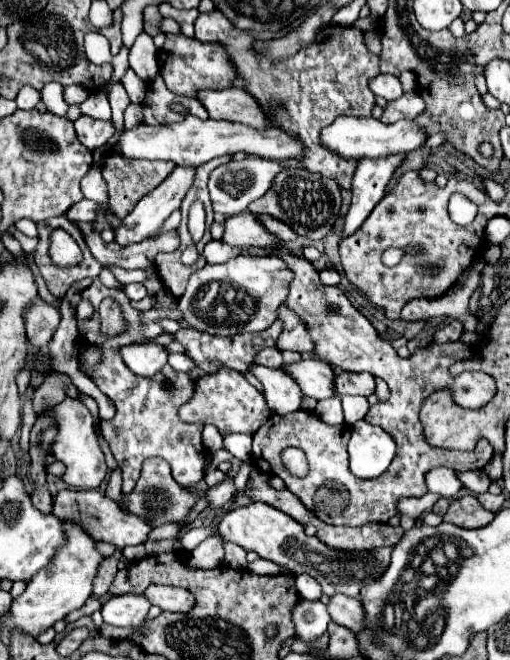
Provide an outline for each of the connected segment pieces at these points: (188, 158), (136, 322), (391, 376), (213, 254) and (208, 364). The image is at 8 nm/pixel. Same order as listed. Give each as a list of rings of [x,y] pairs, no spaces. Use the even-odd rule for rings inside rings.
[[[186,115],[184,121],[172,125],[138,125],[130,131],[124,131],[116,145],[94,149],[94,165],[100,165],[100,155],[116,151],[126,159],[170,159],[182,167],[198,167],[214,157],[232,155],[236,151],[244,151],[246,155],[258,155],[264,159],[292,159],[302,153],[302,141],[298,137],[290,137],[290,133],[278,133],[278,129],[254,129],[240,123],[230,121],[214,121],[214,119],[198,119],[194,115]]]
[[[82,279],[82,281],[74,283],[72,289],[66,293],[68,303],[80,303],[80,299],[88,299],[94,305],[94,317],[90,321],[78,323],[78,331],[82,333],[82,337],[88,343],[98,343],[98,345],[108,347],[108,353],[104,353],[102,363],[92,371],[90,379],[98,385],[98,389],[116,407],[114,419],[112,421],[102,421],[102,433],[104,433],[106,441],[110,443],[114,459],[122,467],[122,477],[124,477],[122,491],[130,493],[134,489],[134,483],[140,477],[142,463],[144,463],[144,459],[150,459],[150,457],[160,457],[160,459],[168,461],[170,467],[172,467],[174,479],[184,487],[192,487],[194,483],[198,483],[204,477],[204,459],[208,455],[204,445],[202,445],[202,439],[200,439],[204,425],[200,425],[200,423],[188,425],[188,423],[180,421],[178,419],[178,409],[180,409],[182,403],[186,403],[190,399],[190,395],[194,391],[194,381],[188,377],[188,373],[178,373],[168,365],[164,365],[162,371],[158,371],[150,379],[138,377],[138,375],[128,371],[128,367],[124,365],[124,361],[122,361],[122,357],[118,355],[116,349],[122,347],[122,345],[144,343],[146,339],[152,339],[152,337],[156,337],[164,331],[158,327],[158,323],[150,323],[148,327],[142,327],[138,311],[130,305],[126,295],[122,293],[122,289],[108,289],[100,283],[100,279],[94,279],[94,281]],[[104,297],[112,297],[120,303],[122,317],[128,325],[126,333],[106,337],[100,331],[98,305],[102,303]]]
[[[268,249],[266,253],[282,257],[282,261],[286,261],[288,269],[294,275],[290,283],[290,293],[286,297],[286,305],[310,329],[314,341],[312,355],[342,371],[368,371],[376,377],[382,377],[388,383],[390,399],[382,403],[380,425],[394,437],[398,449],[394,461],[390,463],[386,473],[382,473],[382,477],[358,479],[348,469],[348,453],[346,453],[346,445],[350,439],[348,425],[328,427],[315,413],[308,412],[307,415],[307,410],[299,409],[286,415],[274,413],[254,433],[252,459],[256,461],[258,469],[262,469],[268,475],[282,477],[286,487],[324,523],[352,525],[352,527],[360,527],[370,521],[386,523],[392,515],[396,515],[396,501],[400,497],[420,497],[426,493],[424,475],[426,471],[438,465],[448,465],[456,471],[484,469],[484,465],[492,457],[492,445],[484,437],[480,437],[476,449],[472,449],[470,453],[436,449],[434,445],[424,441],[424,427],[420,423],[420,407],[426,401],[426,397],[434,391],[452,387],[452,377],[448,373],[448,367],[458,359],[474,357],[472,349],[468,349],[462,341],[456,341],[456,343],[432,345],[430,349],[418,349],[410,359],[402,359],[392,349],[390,341],[378,335],[372,323],[352,307],[352,303],[338,287],[320,283],[318,269],[308,259],[286,253],[282,249]],[[284,447],[300,447],[306,451],[310,463],[310,473],[306,477],[300,479],[288,475],[280,459],[280,451]]]
[[[210,241],[206,247],[204,247],[204,257],[208,263],[224,263],[232,257],[240,255],[240,249],[238,247],[230,247],[222,241]]]
[[[276,321],[270,329],[262,331],[262,333],[236,333],[232,337],[220,337],[220,335],[210,335],[210,333],[200,333],[200,331],[192,331],[188,327],[182,327],[174,333],[176,341],[180,341],[186,349],[186,355],[194,361],[196,367],[204,369],[206,373],[214,373],[218,367],[230,367],[230,369],[238,369],[240,373],[246,373],[248,365],[254,361],[254,355],[264,349],[264,347],[274,347],[278,335],[280,335],[280,327],[282,323]]]

